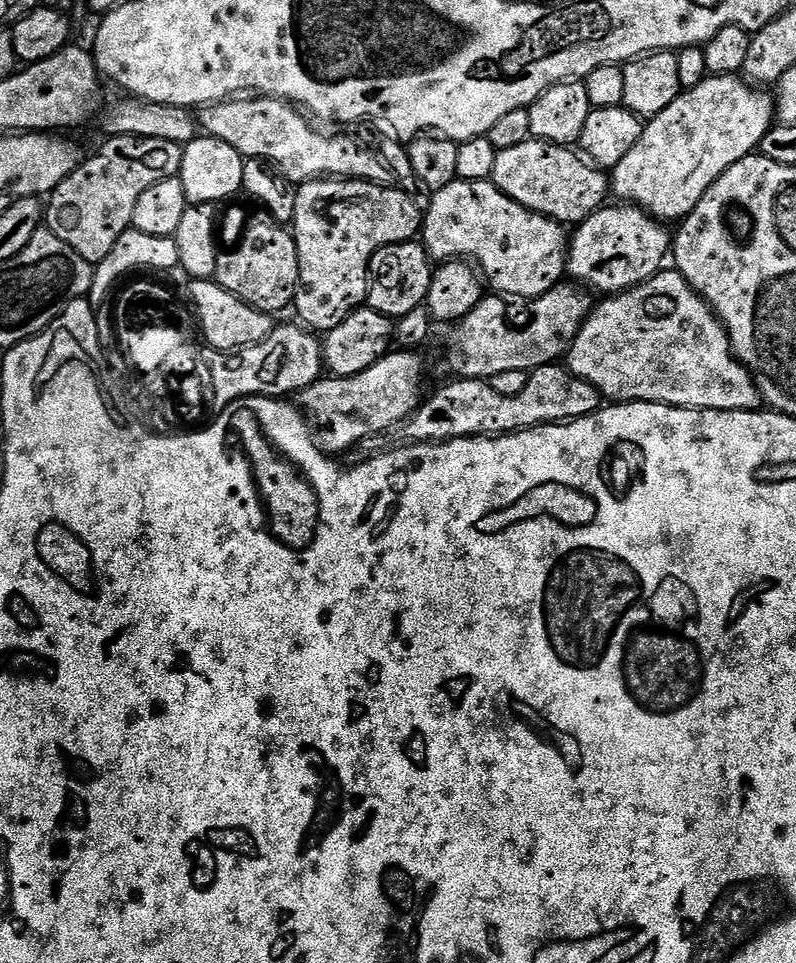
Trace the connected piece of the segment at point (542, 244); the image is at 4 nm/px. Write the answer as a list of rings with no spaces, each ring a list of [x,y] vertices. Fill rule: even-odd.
[[[458,178],[450,182],[450,186],[442,186],[442,190],[431,193],[430,199],[432,201],[429,202],[428,208],[426,204],[426,211],[422,216],[422,245],[433,261],[456,262],[461,258],[468,262],[476,260],[475,267],[482,273],[487,287],[488,284],[492,287],[489,289],[493,293],[505,298],[517,296],[517,301],[520,302],[537,300],[565,279],[570,243],[565,225],[551,220],[548,216],[531,212],[526,206],[514,202],[514,198],[506,195],[491,180]]]

